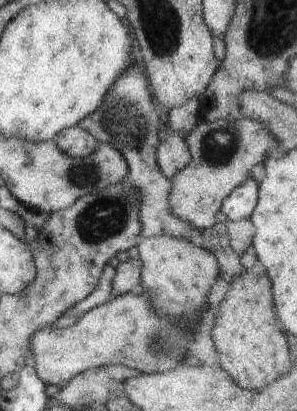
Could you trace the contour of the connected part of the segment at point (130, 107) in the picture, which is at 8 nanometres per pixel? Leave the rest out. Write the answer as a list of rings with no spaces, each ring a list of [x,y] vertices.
[[[129,66],[111,90],[103,96],[101,104],[93,114],[89,114],[79,126],[90,132],[100,143],[107,143],[119,150],[129,166],[127,180],[135,190],[139,190],[140,238],[155,238],[159,234],[169,234],[175,238],[192,240],[201,230],[195,229],[187,220],[181,220],[171,214],[169,194],[171,182],[161,172],[156,160],[157,148],[162,136],[158,136],[163,127],[159,114],[152,101],[151,90],[145,70],[139,66]]]

